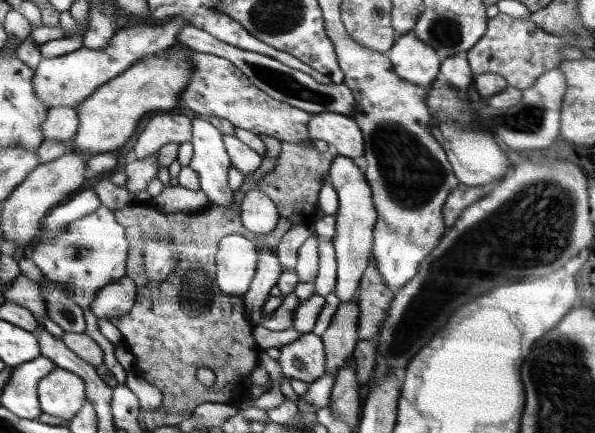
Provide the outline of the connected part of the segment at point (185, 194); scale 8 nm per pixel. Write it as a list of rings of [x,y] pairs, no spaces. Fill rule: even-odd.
[[[179,185],[165,187],[163,192],[152,200],[159,211],[167,214],[197,212],[208,205],[201,189],[189,190]]]

